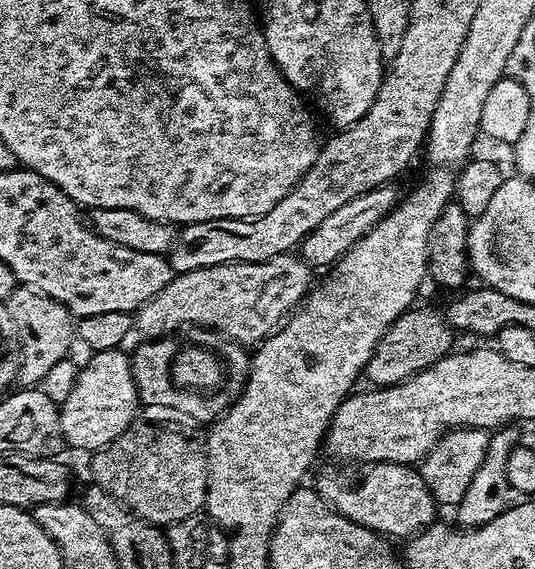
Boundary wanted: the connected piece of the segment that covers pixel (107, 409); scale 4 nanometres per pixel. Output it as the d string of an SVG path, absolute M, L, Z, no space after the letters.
M113 348L112 350L104 350L103 352L95 352L89 358L90 361L85 365L84 363L78 369L78 377L76 378L76 386L72 386L72 394L68 394L68 398L60 406L60 415L62 417L62 438L67 445L70 444L74 448L90 448L89 450L97 450L103 448L108 442L112 442L118 437L122 431L131 424L140 412L140 401L138 398L138 387L134 381L134 366L129 355L125 356L125 351Z

